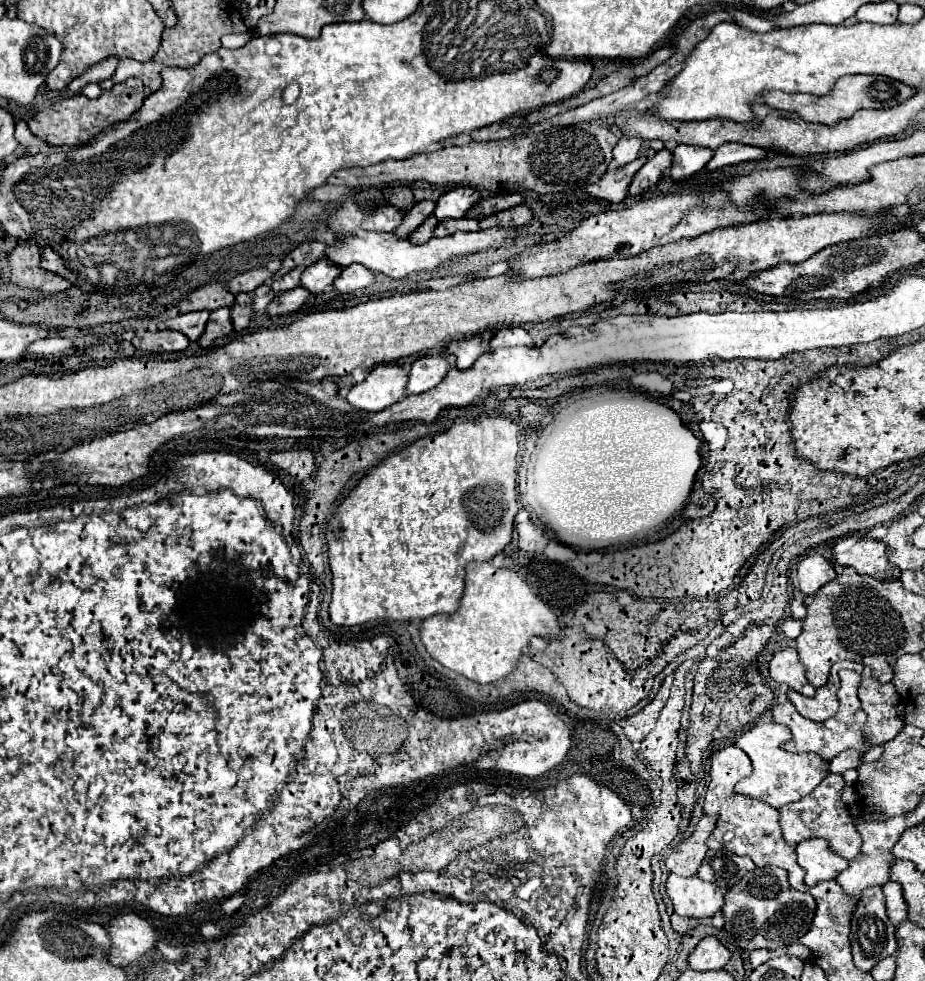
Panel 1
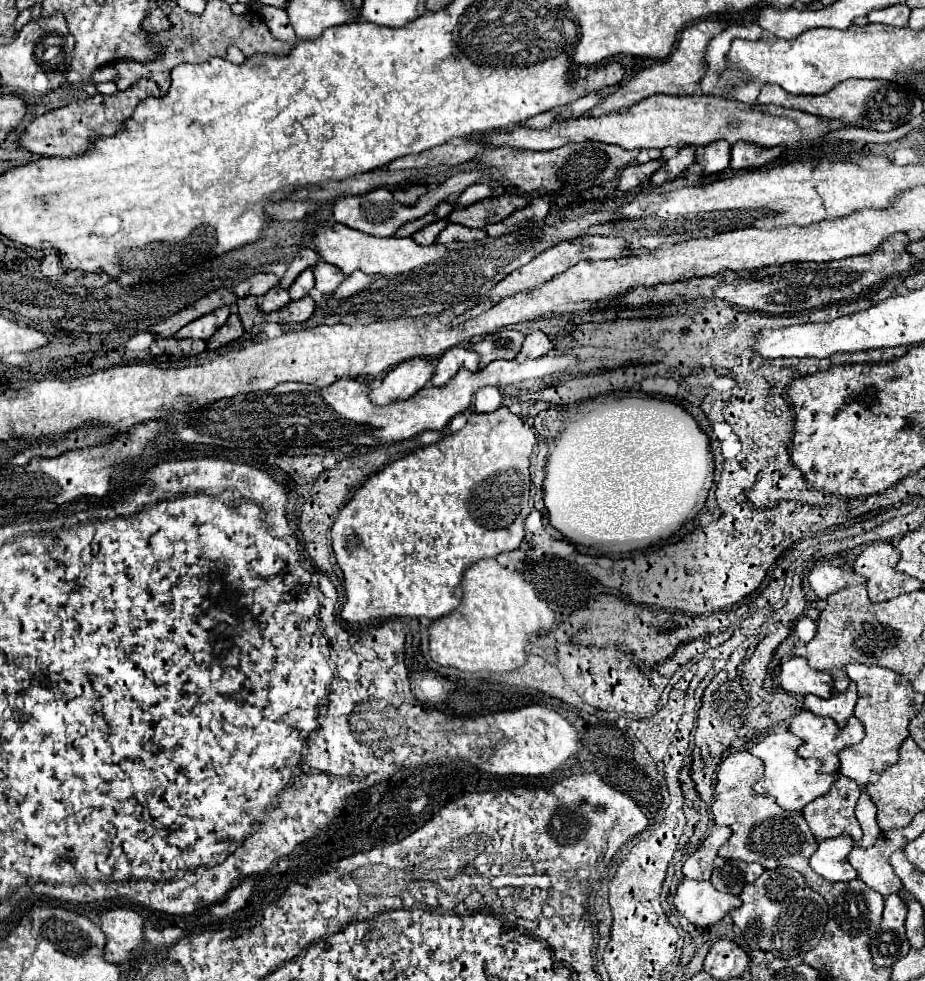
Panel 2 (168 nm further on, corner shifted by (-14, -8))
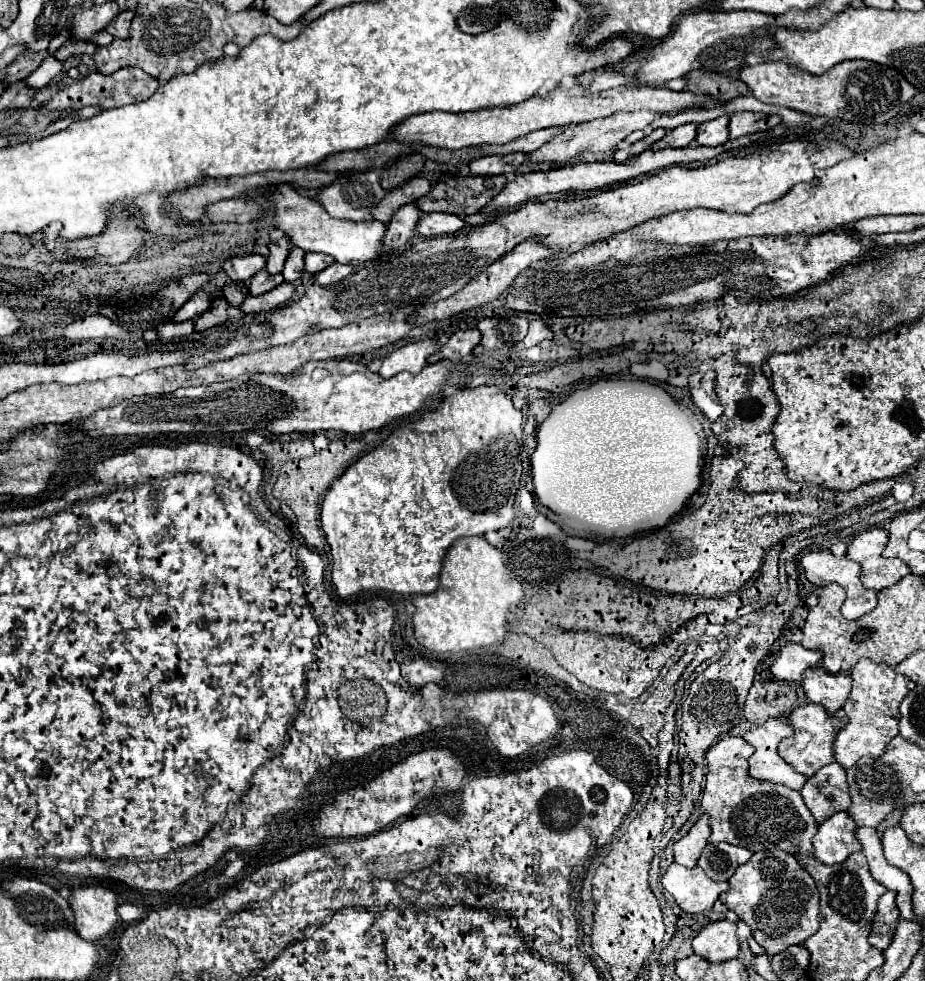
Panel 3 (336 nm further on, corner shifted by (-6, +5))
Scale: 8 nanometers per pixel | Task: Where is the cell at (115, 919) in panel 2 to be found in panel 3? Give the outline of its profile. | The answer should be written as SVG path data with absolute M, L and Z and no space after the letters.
M75 887L71 889L71 909L75 911L75 929L85 941L101 941L121 923L117 913L117 895L103 887Z

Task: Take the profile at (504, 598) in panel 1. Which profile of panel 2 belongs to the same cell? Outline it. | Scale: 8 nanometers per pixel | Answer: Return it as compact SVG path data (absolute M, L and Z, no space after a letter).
M495 558L471 564L461 578L461 588L461 604L429 626L429 654L439 666L453 666L465 672L511 672L525 662L529 636L553 626L555 614L537 598L533 586L517 570L501 566Z

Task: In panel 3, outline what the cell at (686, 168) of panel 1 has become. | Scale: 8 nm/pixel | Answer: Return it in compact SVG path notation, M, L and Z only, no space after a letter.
M723 115L723 117L717 117L713 121L707 121L707 123L701 123L697 127L697 137L695 137L695 143L697 145L707 145L707 147L717 147L717 145L723 145L725 141L729 141L729 115Z

